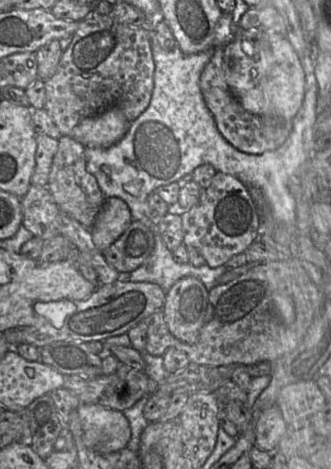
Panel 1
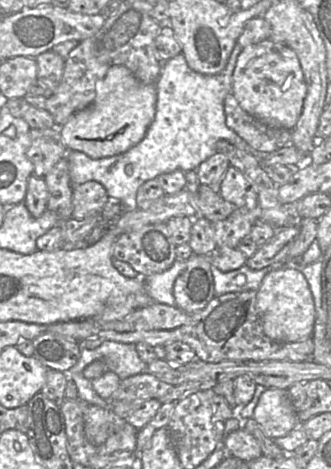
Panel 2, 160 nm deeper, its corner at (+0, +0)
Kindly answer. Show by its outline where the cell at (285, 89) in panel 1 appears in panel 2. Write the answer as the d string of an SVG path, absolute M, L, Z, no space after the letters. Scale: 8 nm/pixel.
M271 39L244 47L233 71L232 93L241 107L261 123L291 131L302 113L307 93L305 77L295 51Z

